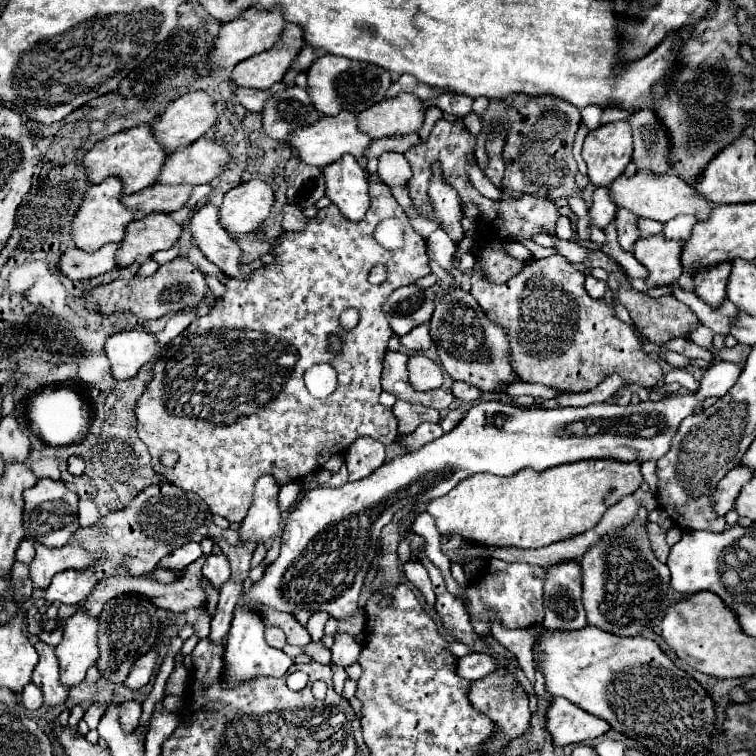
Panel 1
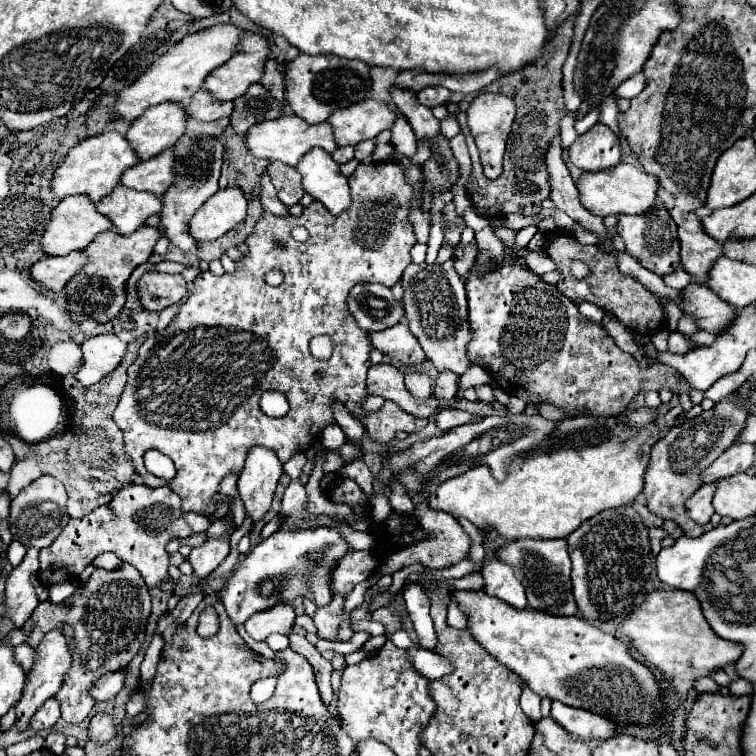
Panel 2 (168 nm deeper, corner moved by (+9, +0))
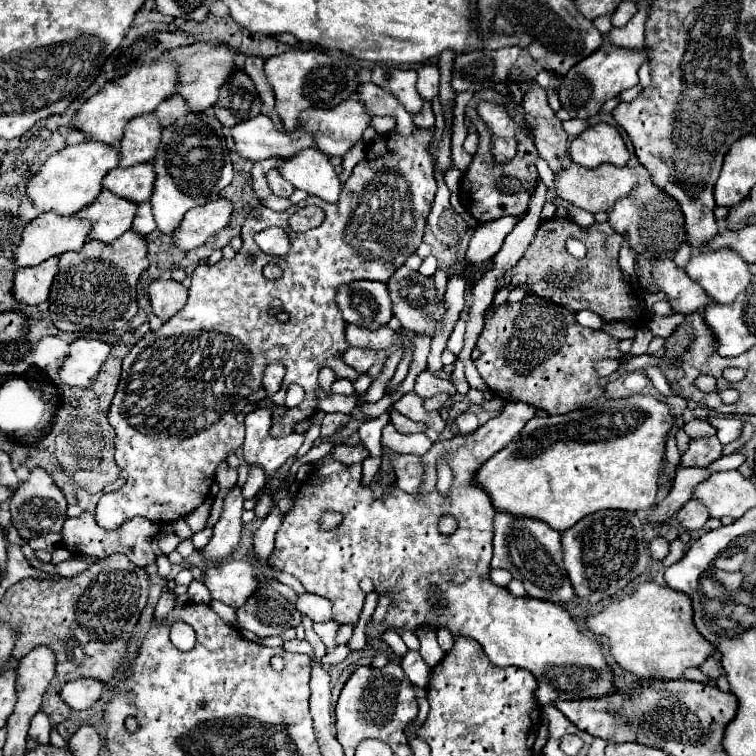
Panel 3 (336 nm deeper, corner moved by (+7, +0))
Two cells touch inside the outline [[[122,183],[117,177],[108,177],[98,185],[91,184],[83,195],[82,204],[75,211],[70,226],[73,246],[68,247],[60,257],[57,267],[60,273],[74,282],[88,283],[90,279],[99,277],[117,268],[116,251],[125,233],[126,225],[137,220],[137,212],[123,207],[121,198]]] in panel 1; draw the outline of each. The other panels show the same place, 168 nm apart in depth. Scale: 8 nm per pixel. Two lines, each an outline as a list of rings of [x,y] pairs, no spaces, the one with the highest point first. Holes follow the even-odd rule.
[[[108,177],[98,185],[91,184],[90,189],[86,190],[86,195],[83,195],[82,204],[78,207],[78,211],[75,211],[72,226],[70,226],[70,236],[74,241],[73,246],[78,250],[92,253],[110,243],[120,244],[126,225],[139,217],[137,212],[123,207],[121,202],[122,188],[120,179]]]
[[[110,243],[92,253],[78,250],[75,246],[68,247],[60,257],[57,267],[60,273],[71,281],[88,283],[90,279],[117,268],[116,251],[118,247],[118,243]]]

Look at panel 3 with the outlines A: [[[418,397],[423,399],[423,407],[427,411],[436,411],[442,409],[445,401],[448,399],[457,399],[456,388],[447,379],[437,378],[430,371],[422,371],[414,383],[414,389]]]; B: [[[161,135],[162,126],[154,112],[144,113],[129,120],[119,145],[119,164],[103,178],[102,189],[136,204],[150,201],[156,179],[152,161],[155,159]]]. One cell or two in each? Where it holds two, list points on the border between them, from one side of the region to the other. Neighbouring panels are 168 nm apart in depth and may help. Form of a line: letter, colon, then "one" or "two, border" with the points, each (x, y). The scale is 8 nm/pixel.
A: two, border (449, 398), (445, 393), (441, 392), (423, 399)
B: two, border (151, 162), (147, 161), (123, 167), (117, 166)

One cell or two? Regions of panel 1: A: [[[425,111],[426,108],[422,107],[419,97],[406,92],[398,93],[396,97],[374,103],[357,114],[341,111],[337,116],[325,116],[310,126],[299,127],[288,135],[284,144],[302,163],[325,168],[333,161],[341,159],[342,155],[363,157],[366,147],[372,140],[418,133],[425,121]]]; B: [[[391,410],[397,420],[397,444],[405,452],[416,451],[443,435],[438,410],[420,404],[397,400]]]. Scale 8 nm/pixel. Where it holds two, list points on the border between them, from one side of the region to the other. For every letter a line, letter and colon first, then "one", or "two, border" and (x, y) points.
A: two, border (356, 114), (357, 128), (373, 139)
B: two, border (438, 423), (424, 421), (408, 434), (398, 437)

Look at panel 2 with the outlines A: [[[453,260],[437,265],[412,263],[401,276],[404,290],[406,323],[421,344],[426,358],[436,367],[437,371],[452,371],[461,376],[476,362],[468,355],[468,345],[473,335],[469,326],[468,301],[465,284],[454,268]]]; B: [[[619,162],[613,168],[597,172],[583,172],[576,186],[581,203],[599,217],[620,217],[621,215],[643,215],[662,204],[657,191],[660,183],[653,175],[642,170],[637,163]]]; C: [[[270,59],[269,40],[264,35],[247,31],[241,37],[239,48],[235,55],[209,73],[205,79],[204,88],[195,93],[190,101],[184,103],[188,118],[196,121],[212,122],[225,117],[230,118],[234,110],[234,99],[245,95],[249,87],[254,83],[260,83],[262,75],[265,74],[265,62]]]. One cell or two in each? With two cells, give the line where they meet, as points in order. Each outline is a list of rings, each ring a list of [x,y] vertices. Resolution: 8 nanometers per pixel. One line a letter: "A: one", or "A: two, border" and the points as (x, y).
A: one
B: one
C: two, border (204, 88), (217, 99), (233, 101)

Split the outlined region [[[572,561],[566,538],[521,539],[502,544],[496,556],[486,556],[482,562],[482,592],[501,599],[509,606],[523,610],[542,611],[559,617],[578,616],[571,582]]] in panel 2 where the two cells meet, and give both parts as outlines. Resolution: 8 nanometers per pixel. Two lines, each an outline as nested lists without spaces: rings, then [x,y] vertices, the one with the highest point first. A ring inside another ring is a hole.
[[[566,538],[512,541],[512,543],[500,546],[496,558],[514,568],[515,576],[525,586],[529,609],[559,617],[579,615],[572,591],[572,561],[569,557]]]
[[[486,556],[480,572],[484,582],[482,592],[505,601],[517,610],[528,608],[525,586],[515,576],[512,565],[504,563],[496,556]]]

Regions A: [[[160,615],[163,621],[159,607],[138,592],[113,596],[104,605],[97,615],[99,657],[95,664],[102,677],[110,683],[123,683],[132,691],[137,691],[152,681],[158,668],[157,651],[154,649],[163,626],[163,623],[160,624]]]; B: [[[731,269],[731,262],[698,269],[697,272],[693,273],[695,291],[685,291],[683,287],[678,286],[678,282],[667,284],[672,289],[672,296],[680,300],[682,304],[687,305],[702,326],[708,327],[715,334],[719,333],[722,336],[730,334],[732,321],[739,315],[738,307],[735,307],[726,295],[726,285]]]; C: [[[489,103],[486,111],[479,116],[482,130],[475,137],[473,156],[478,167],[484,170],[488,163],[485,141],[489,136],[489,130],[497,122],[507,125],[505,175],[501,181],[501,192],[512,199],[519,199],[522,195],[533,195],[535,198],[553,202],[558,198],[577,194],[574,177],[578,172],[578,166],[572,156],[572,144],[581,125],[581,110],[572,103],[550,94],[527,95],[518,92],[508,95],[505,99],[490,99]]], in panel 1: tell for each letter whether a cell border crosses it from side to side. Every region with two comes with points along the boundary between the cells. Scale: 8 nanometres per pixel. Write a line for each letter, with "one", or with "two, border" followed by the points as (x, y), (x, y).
A: two, border (153, 649), (148, 650), (133, 664), (123, 682)
B: two, border (694, 292), (712, 307), (715, 307), (726, 297)
C: one

